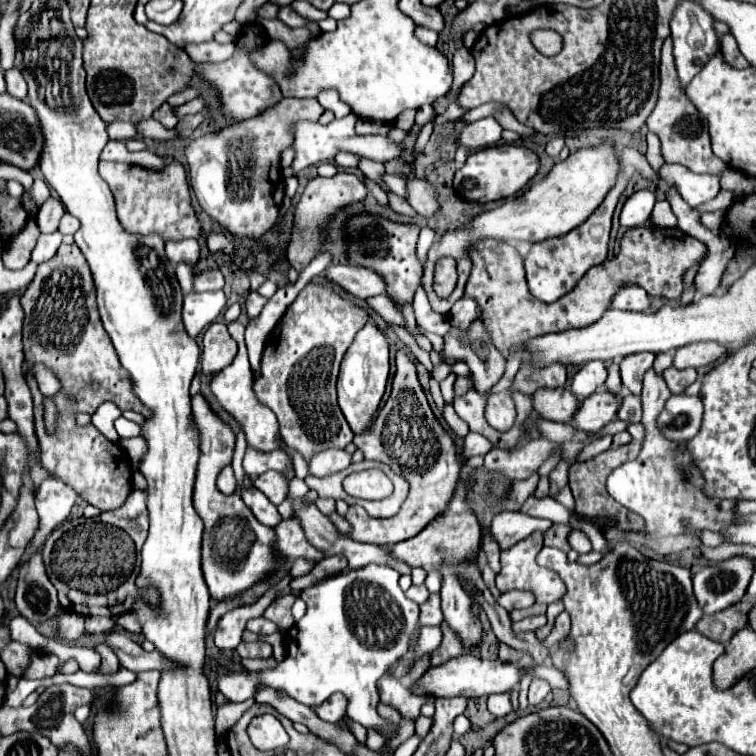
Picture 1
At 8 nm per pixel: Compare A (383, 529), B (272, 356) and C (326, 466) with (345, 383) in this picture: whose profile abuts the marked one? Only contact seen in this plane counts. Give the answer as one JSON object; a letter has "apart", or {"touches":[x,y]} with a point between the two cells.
{"A":{"touches":[369,427]},"B":{"touches":[337,379]},"C":"apart"}

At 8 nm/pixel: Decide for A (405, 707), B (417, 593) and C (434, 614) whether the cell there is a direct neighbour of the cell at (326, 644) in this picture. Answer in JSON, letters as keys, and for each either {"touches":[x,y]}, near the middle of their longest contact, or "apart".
{"A":{"touches":[377,683]},"B":{"touches":[409,599]},"C":{"touches":[418,615]}}

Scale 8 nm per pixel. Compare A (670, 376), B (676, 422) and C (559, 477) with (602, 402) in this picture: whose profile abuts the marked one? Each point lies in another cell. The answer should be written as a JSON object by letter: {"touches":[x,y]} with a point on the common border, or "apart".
{"A":"apart","B":"apart","C":"apart"}

